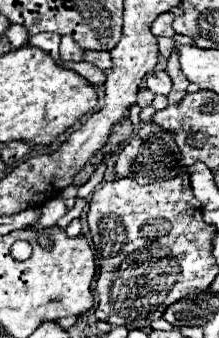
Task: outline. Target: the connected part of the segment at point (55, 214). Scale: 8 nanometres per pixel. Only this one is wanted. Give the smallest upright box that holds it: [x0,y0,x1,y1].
[28,198,68,228]

